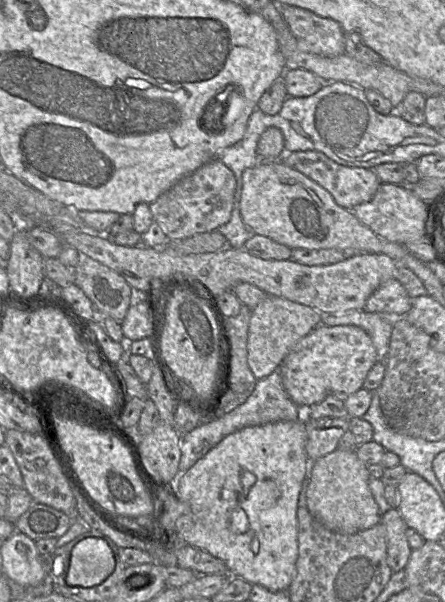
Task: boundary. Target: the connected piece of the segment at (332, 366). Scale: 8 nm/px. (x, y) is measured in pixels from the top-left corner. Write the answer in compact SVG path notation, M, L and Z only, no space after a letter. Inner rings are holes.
M320 324L300 339L279 365L282 384L290 399L300 408L333 396L345 401L363 387L365 378L377 362L375 347L369 335L354 325Z

